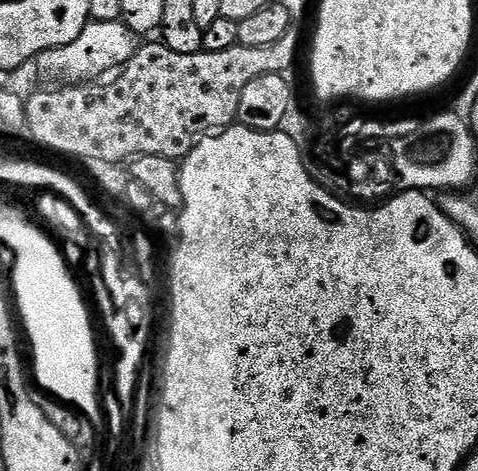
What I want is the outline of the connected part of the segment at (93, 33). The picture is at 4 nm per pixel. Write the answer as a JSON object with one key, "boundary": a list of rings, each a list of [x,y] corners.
{"boundary":[[[120,21],[93,22],[84,28],[83,33],[67,46],[52,48],[37,56],[40,75],[63,78],[70,83],[90,83],[98,81],[99,76],[116,71],[133,57],[137,49],[134,33]]]}

